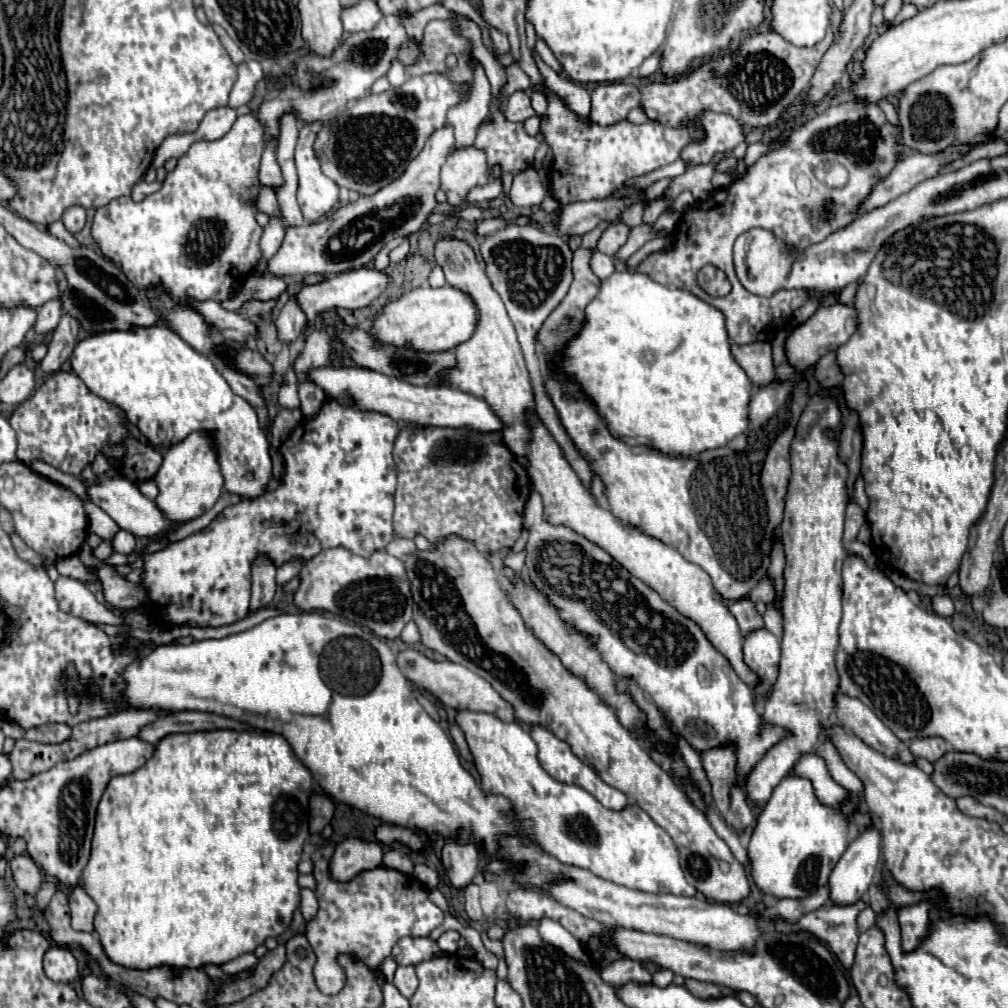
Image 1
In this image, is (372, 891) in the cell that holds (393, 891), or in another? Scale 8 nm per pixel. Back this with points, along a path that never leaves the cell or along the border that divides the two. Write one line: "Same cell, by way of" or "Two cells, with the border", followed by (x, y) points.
Same cell, by way of (379, 877)

